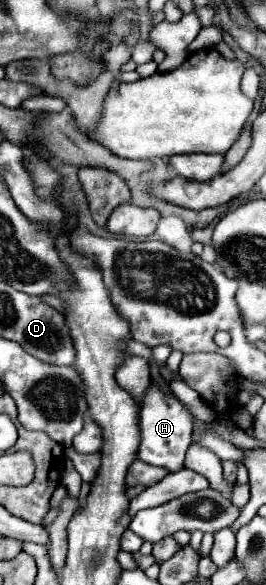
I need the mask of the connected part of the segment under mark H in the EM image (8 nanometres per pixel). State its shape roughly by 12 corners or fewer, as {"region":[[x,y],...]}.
{"region":[[151,381],[139,459],[177,472],[195,415]]}

